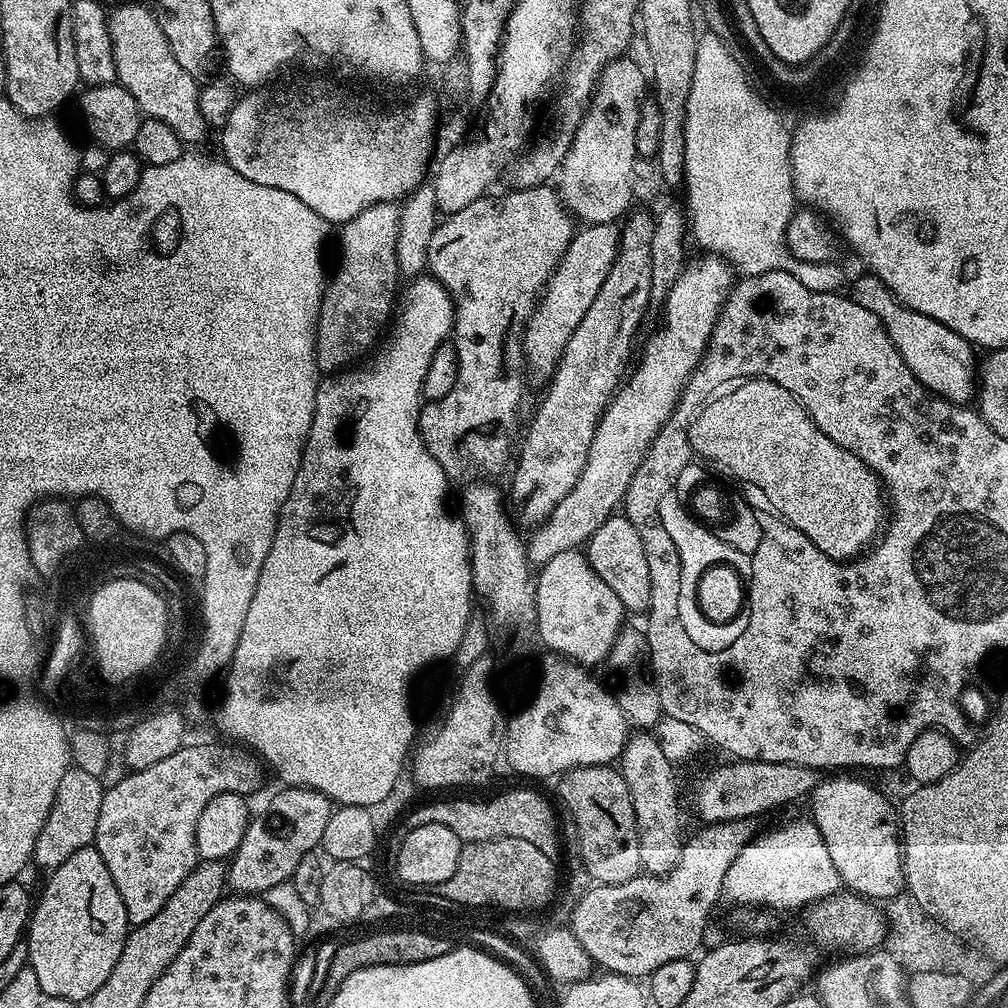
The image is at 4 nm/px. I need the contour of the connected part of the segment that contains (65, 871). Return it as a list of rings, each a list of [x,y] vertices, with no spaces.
[[[94,846],[76,850],[74,854],[70,854],[70,858],[62,862],[57,868],[51,869],[49,876],[52,877],[45,882],[44,889],[40,892],[40,901],[38,899],[35,901],[26,929],[28,967],[34,970],[35,976],[38,977],[38,986],[42,986],[45,996],[86,1002],[95,994],[98,986],[102,986],[102,982],[106,982],[106,978],[110,978],[110,970],[114,970],[114,965],[118,963],[118,954],[122,954],[124,940],[130,931],[126,906],[122,906],[122,894],[118,894],[118,886],[114,886],[114,878],[110,878],[110,870],[106,870],[106,862],[102,862],[102,854],[98,854],[98,850]]]

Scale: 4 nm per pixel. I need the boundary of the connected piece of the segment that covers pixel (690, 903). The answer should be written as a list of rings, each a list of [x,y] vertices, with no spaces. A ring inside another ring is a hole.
[[[752,820],[704,824],[701,832],[685,839],[678,862],[665,876],[641,874],[630,882],[592,886],[577,902],[570,927],[593,965],[601,964],[608,974],[647,978],[666,962],[687,960],[691,952],[699,953],[708,915],[724,896],[726,870],[753,839],[752,826]]]

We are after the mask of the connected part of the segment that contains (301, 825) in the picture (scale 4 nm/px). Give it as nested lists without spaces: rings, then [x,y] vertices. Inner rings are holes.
[[[284,786],[281,792],[265,806],[264,812],[251,817],[246,826],[246,834],[242,834],[242,842],[236,855],[231,857],[228,870],[227,887],[236,894],[262,894],[270,890],[270,886],[289,883],[298,870],[298,862],[310,854],[310,850],[320,847],[322,833],[326,831],[326,822],[330,822],[330,814],[334,811],[333,801],[320,792],[309,788],[293,788]]]

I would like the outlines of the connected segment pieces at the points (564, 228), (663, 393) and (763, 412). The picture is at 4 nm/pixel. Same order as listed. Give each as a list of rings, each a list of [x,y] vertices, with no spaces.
[[[539,184],[533,188],[522,188],[511,190],[505,196],[492,196],[485,194],[478,197],[470,206],[462,206],[462,210],[445,215],[439,221],[430,238],[428,247],[427,271],[432,275],[440,285],[443,286],[452,296],[452,303],[456,310],[454,321],[454,336],[456,340],[456,385],[449,390],[445,396],[440,396],[437,400],[432,400],[423,405],[420,410],[420,437],[424,439],[426,450],[442,466],[445,476],[449,481],[456,482],[476,482],[481,478],[496,478],[500,471],[508,464],[508,455],[513,455],[514,444],[512,448],[512,439],[516,436],[516,423],[520,420],[520,411],[524,408],[524,395],[528,392],[528,384],[524,381],[524,372],[526,373],[526,361],[522,347],[522,337],[524,326],[532,317],[533,310],[536,309],[538,297],[543,293],[547,282],[552,277],[552,271],[560,265],[562,254],[566,254],[566,246],[570,246],[574,235],[574,217],[560,198],[560,193],[555,187],[548,184]]]
[[[700,254],[697,260],[689,259],[685,263],[662,303],[664,317],[660,320],[660,329],[649,338],[640,365],[631,369],[632,377],[630,372],[600,416],[578,482],[574,482],[574,488],[533,531],[536,533],[527,537],[529,565],[543,566],[554,558],[554,554],[579,549],[594,535],[598,526],[605,524],[623,505],[634,474],[645,463],[648,447],[651,449],[655,445],[656,436],[680,403],[680,395],[690,374],[704,357],[720,307],[733,283],[734,269],[721,256]]]
[[[749,378],[721,391],[719,395],[709,400],[707,406],[692,420],[692,425],[688,427],[686,444],[687,447],[692,447],[702,459],[709,460],[714,467],[729,472],[744,487],[744,492],[748,495],[747,503],[751,507],[767,510],[769,513],[779,516],[787,524],[794,525],[802,534],[806,534],[806,538],[810,538],[810,542],[814,542],[814,546],[818,546],[818,550],[822,550],[822,554],[826,554],[830,558],[841,562],[851,562],[857,559],[881,535],[882,529],[885,527],[886,493],[879,478],[854,453],[838,446],[838,442],[834,442],[834,438],[826,438],[826,434],[822,434],[822,430],[818,430],[816,423],[808,417],[808,412],[798,402],[798,398],[794,398],[794,394],[790,394],[790,390],[782,390],[782,386],[778,386],[778,382]]]

